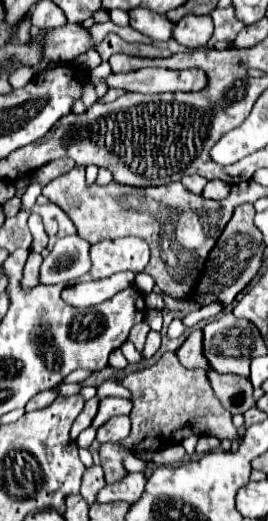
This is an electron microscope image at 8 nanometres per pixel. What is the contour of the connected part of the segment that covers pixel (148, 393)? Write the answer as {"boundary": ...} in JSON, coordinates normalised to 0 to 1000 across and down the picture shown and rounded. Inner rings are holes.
{"boundary":[[[646,676],[608,679],[608,687],[541,710],[489,714],[466,722],[459,741],[489,749],[496,756],[496,787],[489,787],[489,810],[496,825],[481,841],[437,848],[437,852],[377,852],[369,875],[377,875],[377,894],[354,891],[347,898],[325,898],[310,910],[310,929],[302,929],[302,952],[325,964],[354,964],[362,944],[399,929],[437,925],[474,910],[459,898],[459,879],[474,871],[511,871],[511,868],[586,868],[601,860],[623,860],[638,852],[668,852],[683,841],[705,833],[802,833],[810,841],[884,841],[884,825],[862,810],[862,795],[825,779],[810,760],[795,756],[795,745],[780,741],[772,714],[735,706],[735,710],[698,710],[675,702],[660,683]]]}

